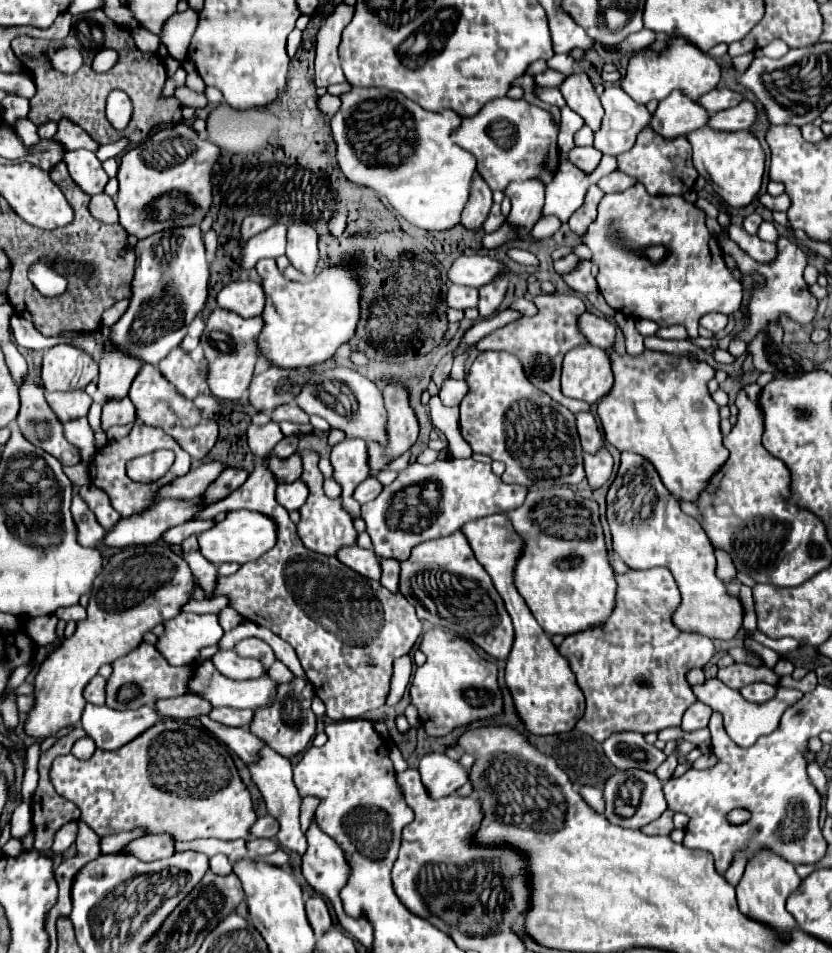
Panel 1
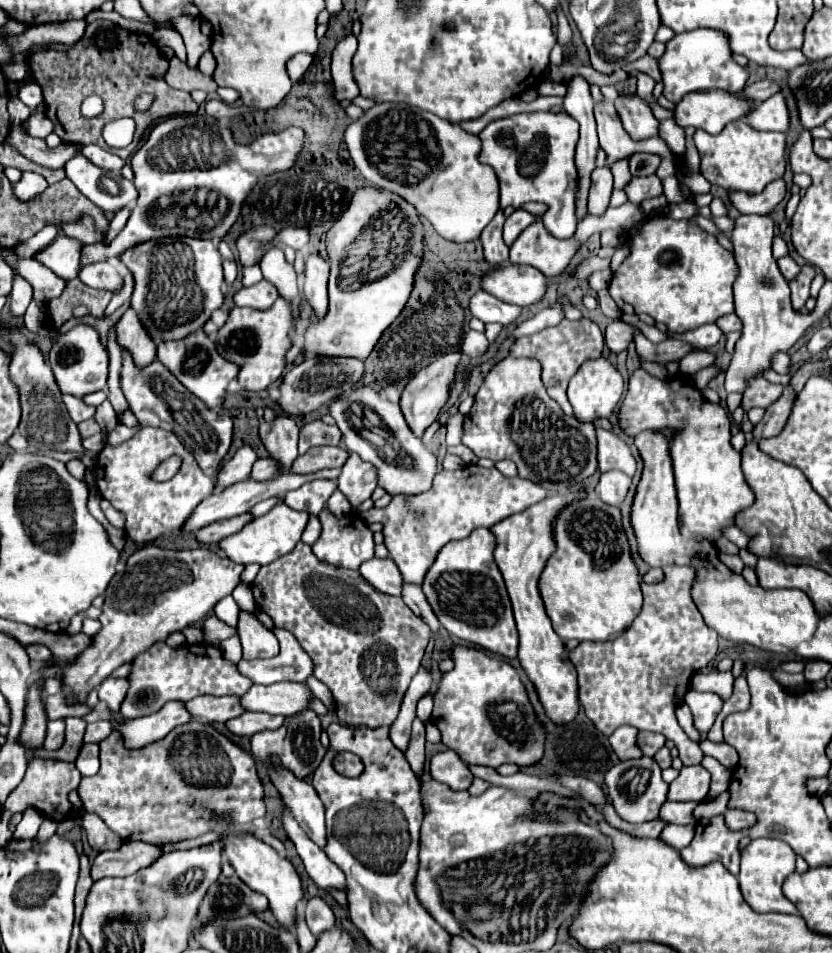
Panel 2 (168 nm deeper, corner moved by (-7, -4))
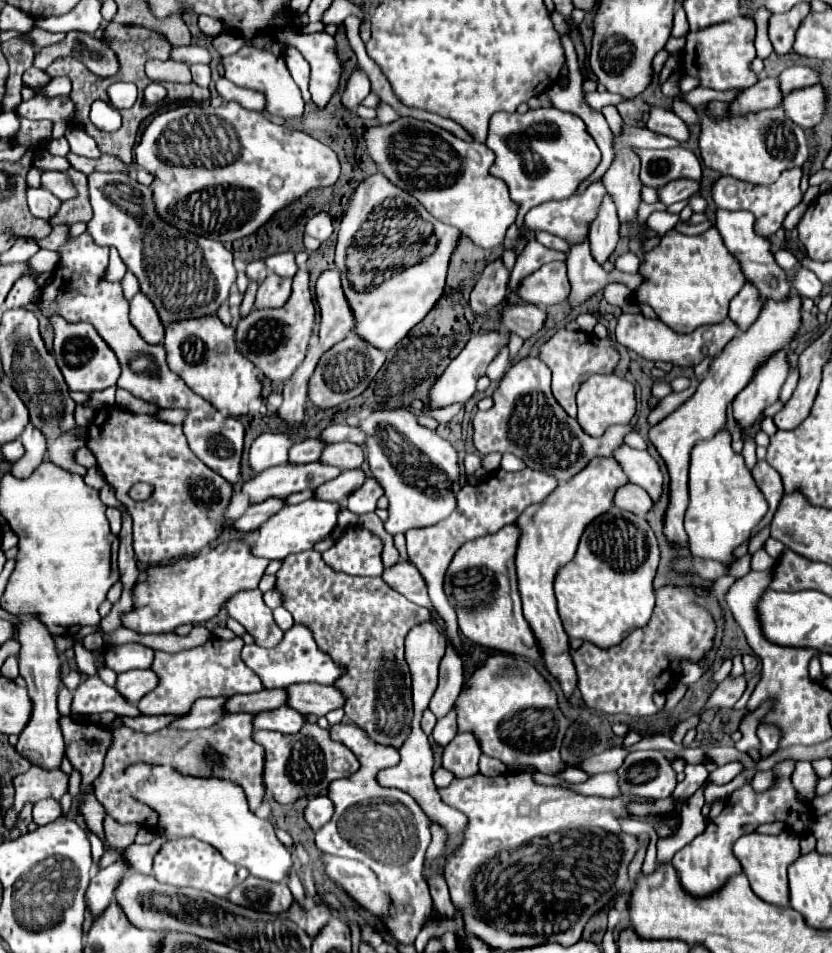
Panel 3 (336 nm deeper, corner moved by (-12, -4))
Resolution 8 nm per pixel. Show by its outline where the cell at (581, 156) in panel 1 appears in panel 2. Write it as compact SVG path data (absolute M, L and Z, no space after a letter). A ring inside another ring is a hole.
M597 167L591 173L587 211L593 213L593 215L601 215L607 209L611 189L613 189L613 175L611 175L611 171L607 167Z

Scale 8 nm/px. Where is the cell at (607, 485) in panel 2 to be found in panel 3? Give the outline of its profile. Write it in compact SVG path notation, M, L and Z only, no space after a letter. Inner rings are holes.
M628 483L628 485L624 485L624 487L620 487L616 491L614 505L622 507L622 509L634 513L634 515L642 515L644 517L652 509L652 499L642 487L638 487L634 483Z

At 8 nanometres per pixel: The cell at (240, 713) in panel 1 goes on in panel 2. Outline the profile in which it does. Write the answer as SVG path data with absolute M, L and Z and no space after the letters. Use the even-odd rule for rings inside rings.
M243 713L237 719L229 719L227 729L235 733L237 737L251 737L263 729L277 729L283 723L285 717L281 715L269 715L269 713Z

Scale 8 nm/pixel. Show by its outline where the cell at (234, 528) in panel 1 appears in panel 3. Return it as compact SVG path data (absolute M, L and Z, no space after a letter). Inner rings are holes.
M308 499L298 505L286 505L280 513L270 517L260 527L260 539L254 543L252 553L266 559L286 559L292 553L302 553L312 549L320 539L326 539L338 523L340 503L328 503L320 499ZM268 555L286 555L286 557L268 557Z

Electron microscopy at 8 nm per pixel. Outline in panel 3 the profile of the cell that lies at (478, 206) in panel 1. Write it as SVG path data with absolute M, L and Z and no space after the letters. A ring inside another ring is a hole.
M500 259L488 263L482 277L470 293L470 307L474 317L484 317L492 307L498 307L506 299L506 285L510 273Z

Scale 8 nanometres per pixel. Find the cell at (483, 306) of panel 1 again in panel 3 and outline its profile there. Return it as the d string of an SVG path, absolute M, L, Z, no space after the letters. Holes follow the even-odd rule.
M504 349L492 363L490 363L490 367L488 367L488 379L490 381L494 381L494 383L498 383L502 377L504 377L504 371L506 371L506 367L508 367L508 349Z

